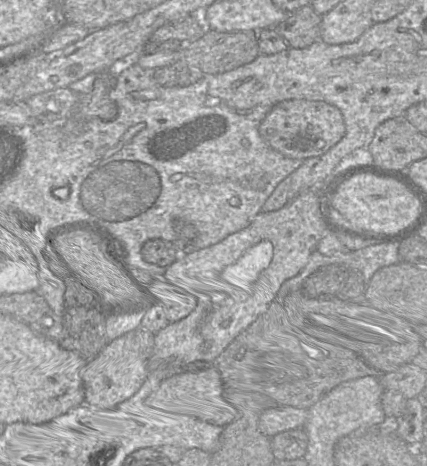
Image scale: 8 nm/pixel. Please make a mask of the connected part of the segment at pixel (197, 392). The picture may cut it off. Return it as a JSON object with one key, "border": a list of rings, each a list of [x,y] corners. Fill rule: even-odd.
{"border":[[[206,364],[198,370],[181,371],[161,381],[146,399],[145,404],[154,409],[163,419],[199,419],[202,422],[226,426],[239,415],[239,410],[223,398],[219,372]]]}

